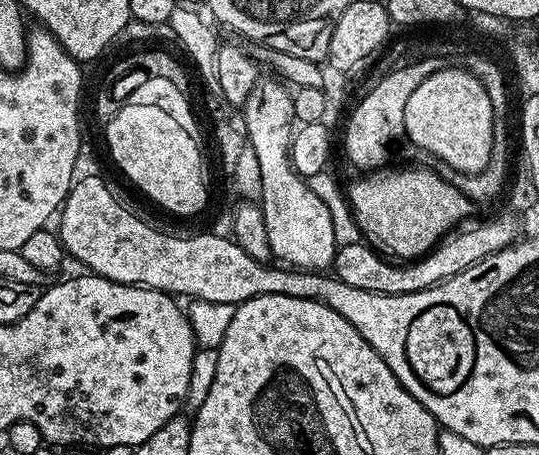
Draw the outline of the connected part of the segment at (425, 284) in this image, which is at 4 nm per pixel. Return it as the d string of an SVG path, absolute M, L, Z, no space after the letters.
M488 218L485 222L472 221L465 220L456 229L448 231L437 242L435 248L429 250L424 257L408 260L403 264L389 260L364 242L339 247L332 265L335 277L342 279L346 284L353 285L354 288L362 288L366 292L379 294L422 292L448 278L458 276L475 262L482 261L494 252L505 250L517 241L516 226L508 218Z

